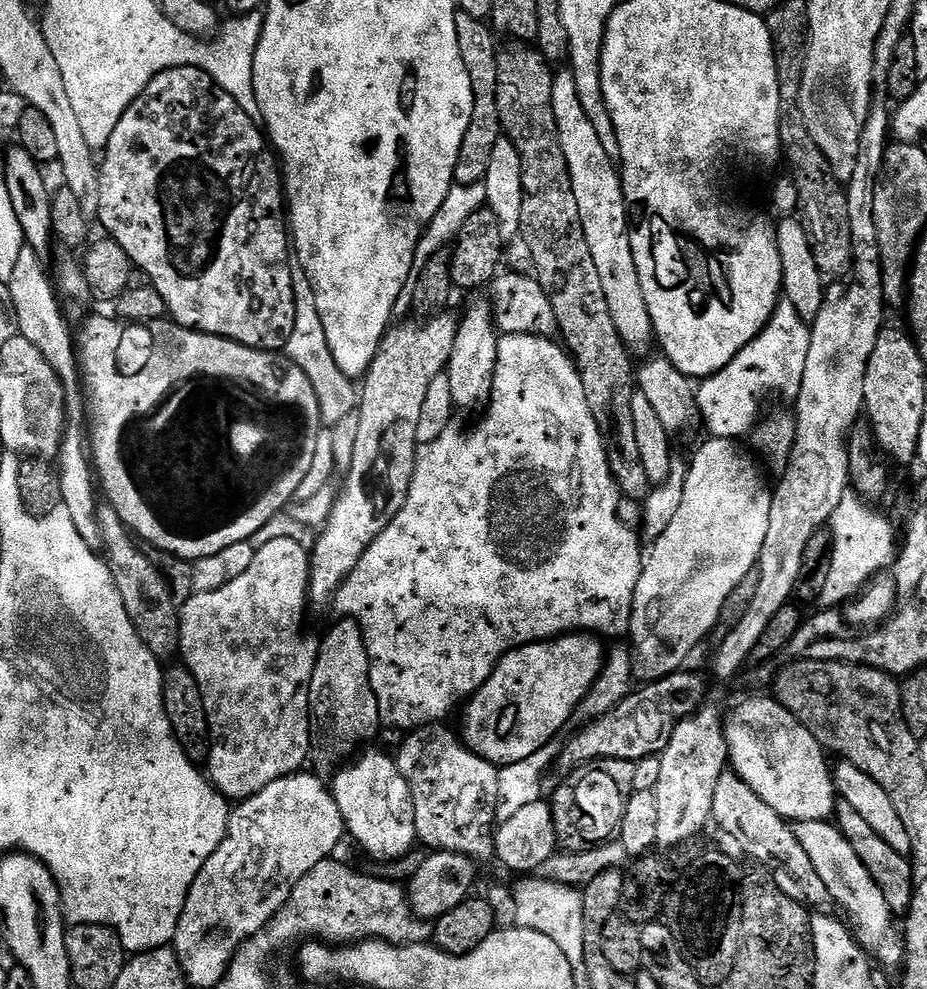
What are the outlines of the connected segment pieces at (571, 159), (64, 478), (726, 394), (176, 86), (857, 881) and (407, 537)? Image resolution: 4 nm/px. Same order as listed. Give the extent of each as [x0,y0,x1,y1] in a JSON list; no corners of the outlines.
[[552,70,654,346],[7,247,101,550],[695,299,811,439],[98,68,295,350],[794,820,904,969],[334,335,642,730]]

